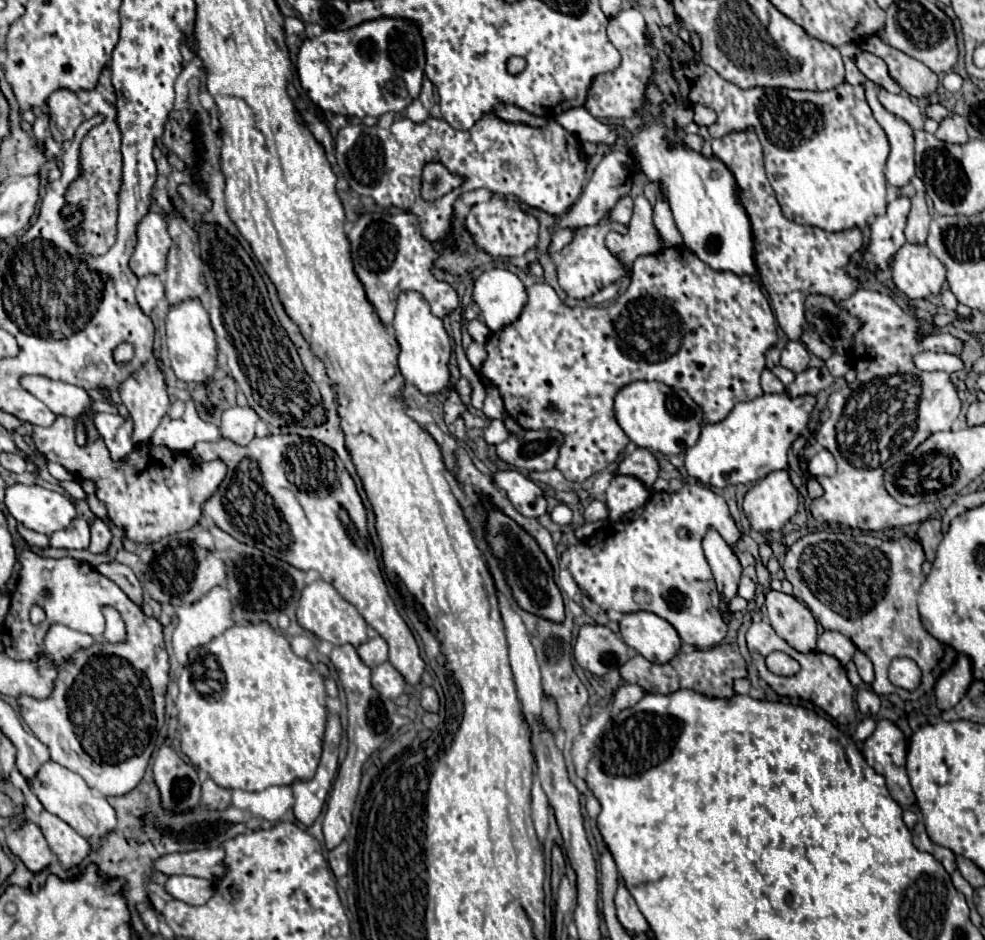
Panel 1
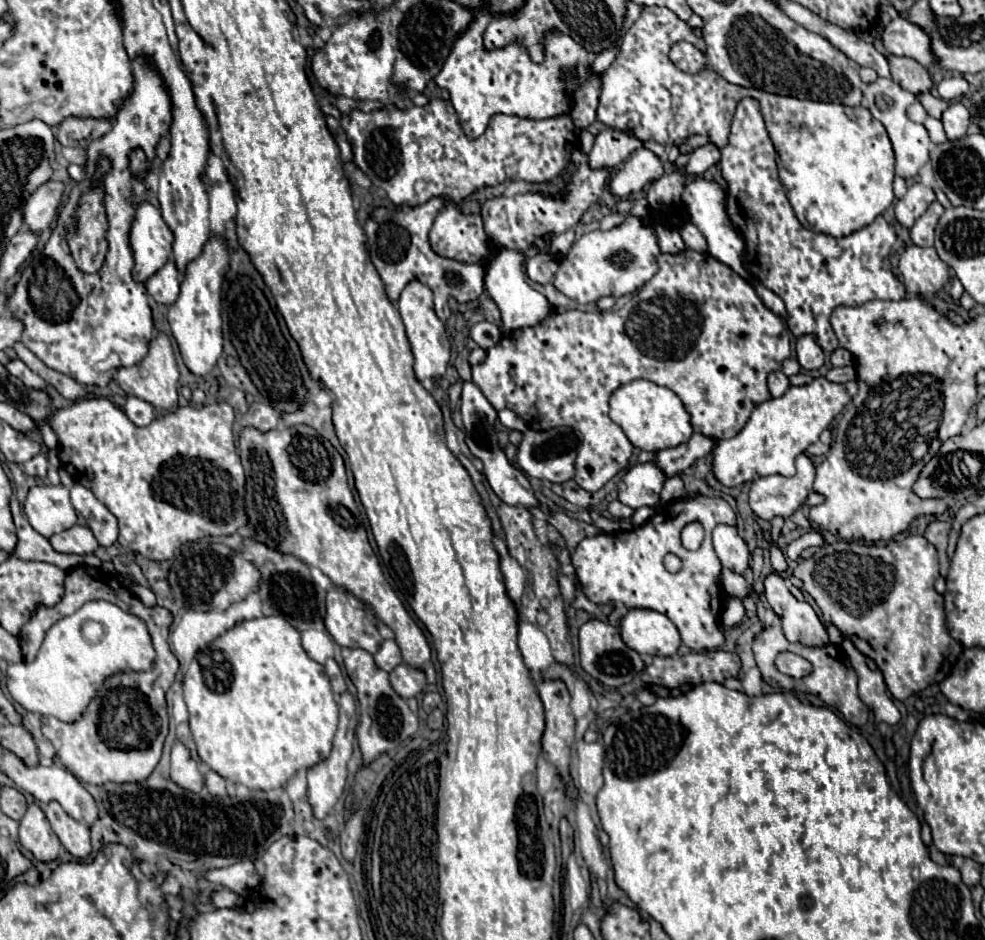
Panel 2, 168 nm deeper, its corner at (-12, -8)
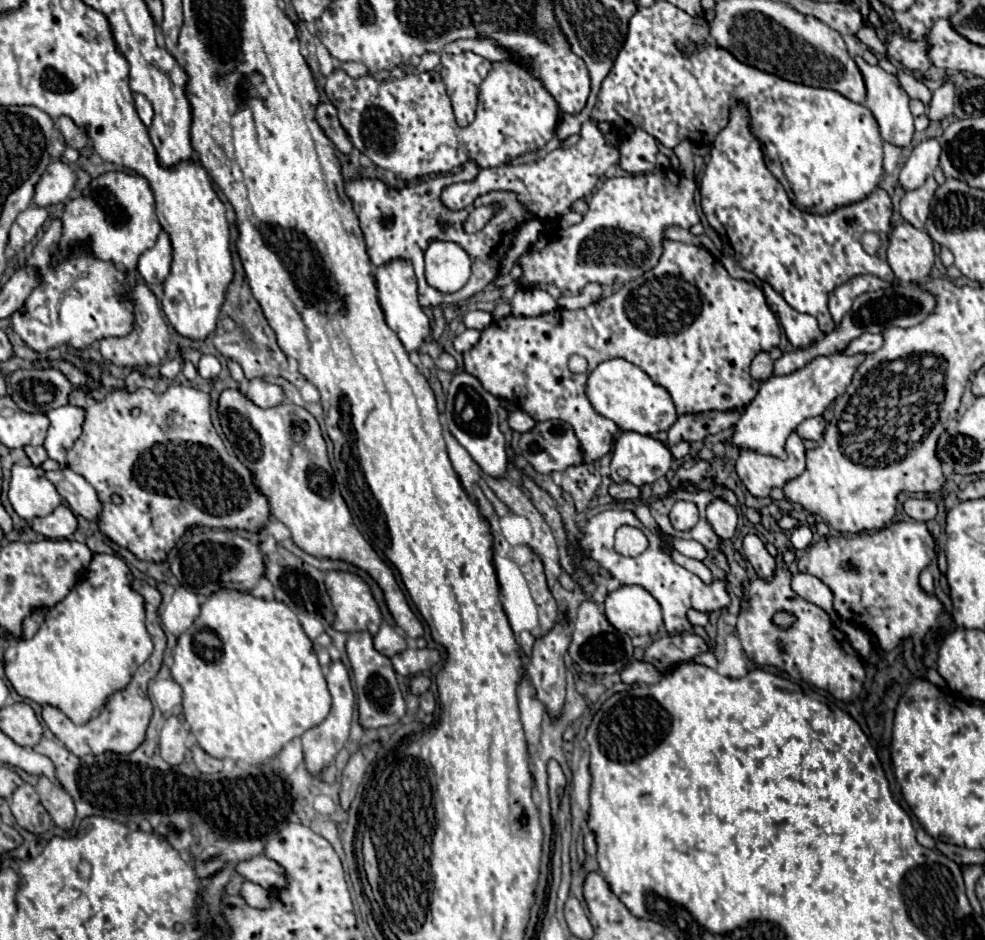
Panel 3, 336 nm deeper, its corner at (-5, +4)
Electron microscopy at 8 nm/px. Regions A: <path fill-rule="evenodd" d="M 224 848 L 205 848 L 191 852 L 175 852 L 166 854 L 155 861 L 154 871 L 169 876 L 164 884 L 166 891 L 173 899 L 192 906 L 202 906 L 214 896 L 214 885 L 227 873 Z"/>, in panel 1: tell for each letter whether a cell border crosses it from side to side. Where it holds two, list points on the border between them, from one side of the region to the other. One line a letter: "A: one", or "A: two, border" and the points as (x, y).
A: two, border (169, 877), (172, 874), (194, 875), (209, 879), (214, 884)

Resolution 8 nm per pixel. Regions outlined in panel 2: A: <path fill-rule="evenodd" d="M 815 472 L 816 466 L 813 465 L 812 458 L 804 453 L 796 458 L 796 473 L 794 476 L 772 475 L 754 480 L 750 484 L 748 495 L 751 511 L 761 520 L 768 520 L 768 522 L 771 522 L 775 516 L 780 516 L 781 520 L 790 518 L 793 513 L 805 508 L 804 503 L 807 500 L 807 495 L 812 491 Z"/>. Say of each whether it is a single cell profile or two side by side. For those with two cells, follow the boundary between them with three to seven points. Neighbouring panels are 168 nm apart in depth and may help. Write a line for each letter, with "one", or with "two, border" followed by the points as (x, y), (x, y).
A: one

